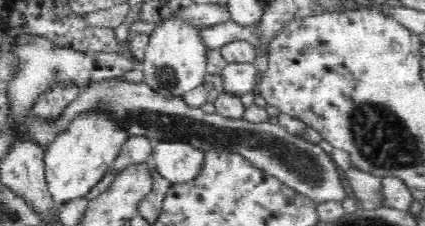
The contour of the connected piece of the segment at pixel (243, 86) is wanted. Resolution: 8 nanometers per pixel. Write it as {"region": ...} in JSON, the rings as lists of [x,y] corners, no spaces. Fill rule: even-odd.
{"region":[[[252,63],[231,64],[220,72],[224,91],[230,95],[243,96],[251,92],[259,82],[259,74]]]}

